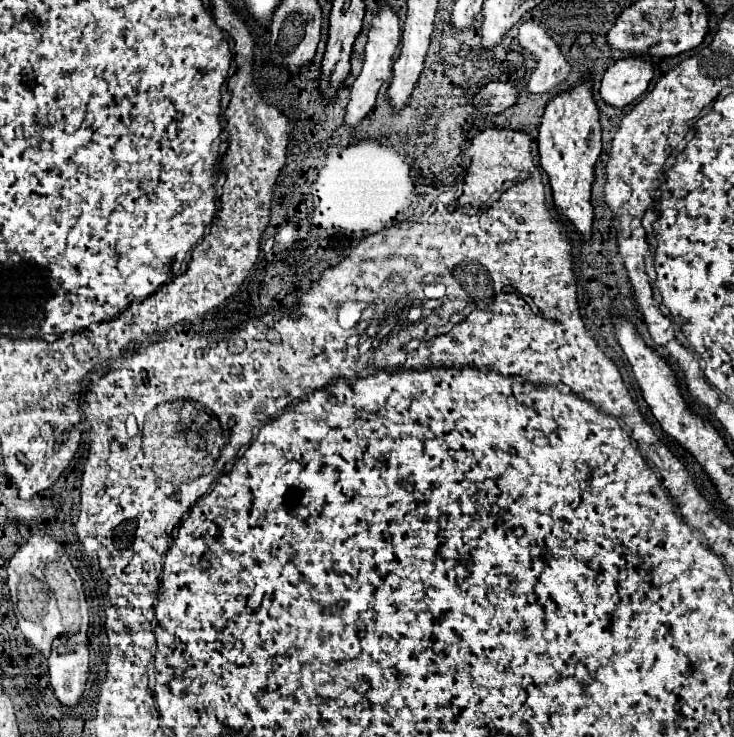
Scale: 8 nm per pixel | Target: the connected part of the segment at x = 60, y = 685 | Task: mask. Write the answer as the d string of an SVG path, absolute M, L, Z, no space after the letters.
M57 639L53 651L49 655L49 677L55 697L65 707L77 707L79 699L85 691L87 683L87 669L89 669L89 651L85 645L77 645L73 653L59 655L57 645L63 639Z

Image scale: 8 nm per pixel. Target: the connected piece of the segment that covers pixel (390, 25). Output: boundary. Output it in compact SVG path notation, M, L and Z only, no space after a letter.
M383 7L379 11L379 15L373 19L373 27L369 31L369 41L367 41L367 47L365 47L363 71L357 77L357 81L353 83L353 87L351 87L351 99L349 99L347 113L345 113L345 125L357 127L361 123L361 119L373 109L375 99L377 99L377 93L379 93L379 87L387 81L387 77L391 77L393 53L395 53L395 47L399 45L399 41L401 41L401 35L399 35L399 19L397 19L397 15L389 7Z

